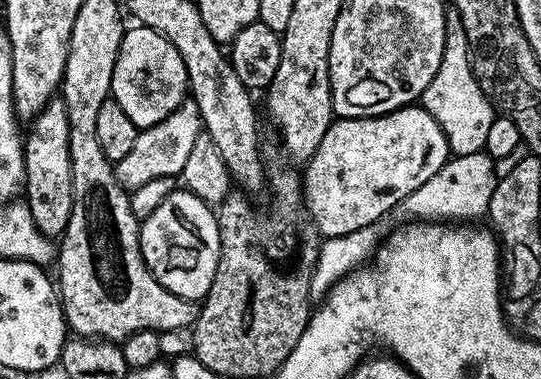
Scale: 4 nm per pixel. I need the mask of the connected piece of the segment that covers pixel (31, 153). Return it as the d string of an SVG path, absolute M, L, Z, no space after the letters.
M52 98L50 103L41 109L36 119L30 120L25 131L23 145L23 168L25 169L25 200L32 213L33 222L40 234L52 241L58 240L69 225L69 213L73 209L73 193L71 192L71 162L69 161L69 117L62 98Z

